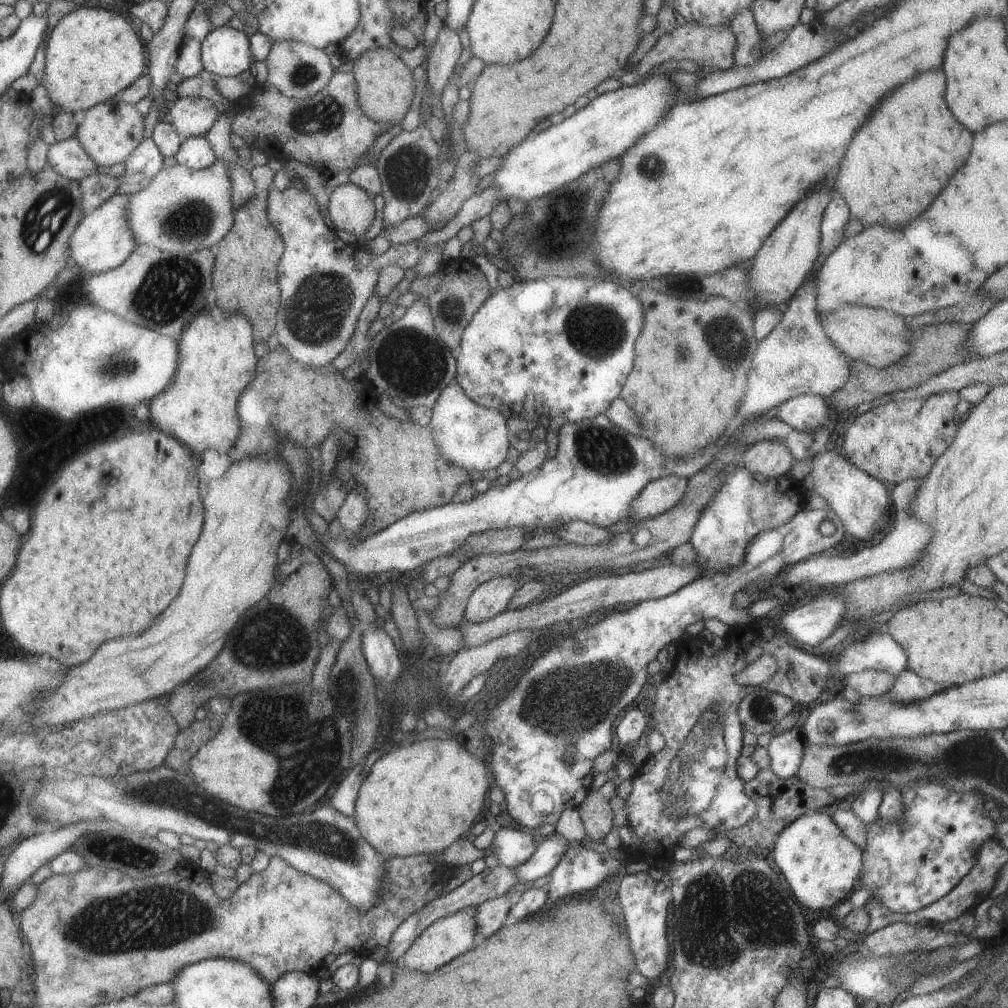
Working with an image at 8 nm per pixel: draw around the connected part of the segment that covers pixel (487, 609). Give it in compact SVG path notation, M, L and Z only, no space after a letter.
M496 577L477 586L466 602L464 617L470 623L480 623L503 612L517 588L516 578Z

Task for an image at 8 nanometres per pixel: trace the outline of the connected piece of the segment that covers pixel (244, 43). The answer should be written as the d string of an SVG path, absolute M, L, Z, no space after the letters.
M220 26L213 27L200 44L200 59L203 71L210 72L212 76L237 76L243 70L247 70L251 66L252 54L247 36L242 30L232 27Z

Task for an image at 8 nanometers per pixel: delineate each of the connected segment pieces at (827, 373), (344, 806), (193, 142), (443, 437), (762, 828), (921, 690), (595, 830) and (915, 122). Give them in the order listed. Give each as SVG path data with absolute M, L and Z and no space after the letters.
M811 274L783 307L779 324L758 341L745 394L732 426L739 426L743 419L761 416L771 407L799 395L819 395L827 401L849 377L850 359L828 339L816 314L814 276Z
M352 765L353 768L349 772L345 772L343 780L339 778L337 788L330 797L329 804L341 814L351 817L354 813L355 799L359 790L359 785L363 780L362 766Z
M204 136L189 137L179 145L174 156L177 165L189 170L203 170L215 162L215 154Z
M447 384L431 409L432 442L448 463L456 464L467 472L487 472L505 460L511 436L505 425L506 418L499 412L475 404L457 384Z
M758 769L757 774L748 781L744 782L744 791L746 795L755 803L757 812L755 816L744 824L742 827L736 828L723 834L727 839L731 840L735 847L745 846L745 848L754 852L763 852L763 848L767 848L769 844L773 844L777 835L791 821L813 813L815 810L824 810L830 804L836 804L836 799L827 789L816 789L807 783L800 781L795 776L782 779L773 774L769 769Z
M908 669L902 670L895 677L895 682L890 691L892 692L892 699L899 702L915 702L916 700L931 696L941 689L948 688L945 684L921 678Z
M590 789L576 809L583 823L587 841L601 841L611 830L613 812L609 807L609 801L603 798L599 791Z
M923 72L897 88L889 98L885 98L879 108L871 114L869 122L855 132L834 178L833 190L847 203L850 216L865 227L883 224L887 228L897 228L919 216L923 208L943 190L943 184L959 170L971 148L971 132L967 132L947 110L943 100L945 78L943 72Z

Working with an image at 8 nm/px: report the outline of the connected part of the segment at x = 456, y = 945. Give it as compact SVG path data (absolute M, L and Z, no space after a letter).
M470 906L462 908L457 912L451 913L449 916L440 918L430 924L423 932L416 936L413 944L406 950L404 956L400 959L401 964L411 970L419 970L419 972L433 972L439 966L453 960L455 956L467 952L469 948L473 948L477 944L477 936L475 930L474 916L476 907Z

